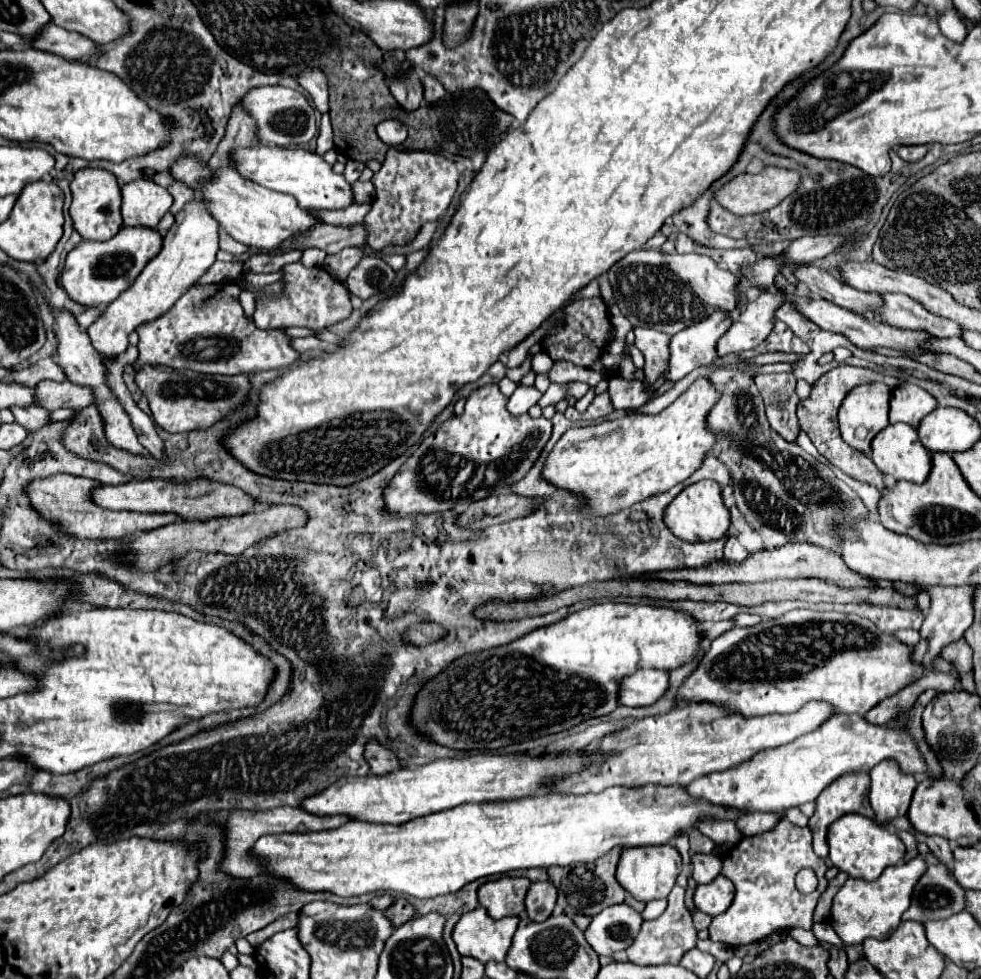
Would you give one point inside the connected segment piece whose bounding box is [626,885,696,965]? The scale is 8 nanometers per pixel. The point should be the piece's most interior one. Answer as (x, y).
(664, 940)

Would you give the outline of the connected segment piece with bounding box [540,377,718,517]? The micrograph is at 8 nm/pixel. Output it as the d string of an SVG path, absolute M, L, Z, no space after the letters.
M706 377L696 379L686 393L682 393L670 407L666 407L658 415L624 415L622 419L602 421L592 427L568 429L550 455L544 461L540 477L552 483L558 489L566 489L578 497L582 497L582 509L586 509L586 517L606 517L614 515L622 509L628 509L634 503L640 503L656 493L664 493L676 483L688 479L704 459L704 453L714 445L714 435L706 429L706 413L718 401L718 391Z

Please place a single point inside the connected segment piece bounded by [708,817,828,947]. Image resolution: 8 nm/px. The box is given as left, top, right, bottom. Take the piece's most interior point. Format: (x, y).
(762, 868)

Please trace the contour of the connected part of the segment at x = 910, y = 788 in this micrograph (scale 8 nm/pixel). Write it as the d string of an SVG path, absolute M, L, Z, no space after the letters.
M894 759L878 763L870 771L870 777L870 803L876 821L884 823L886 819L906 815L916 789L916 779L910 773L904 773Z

